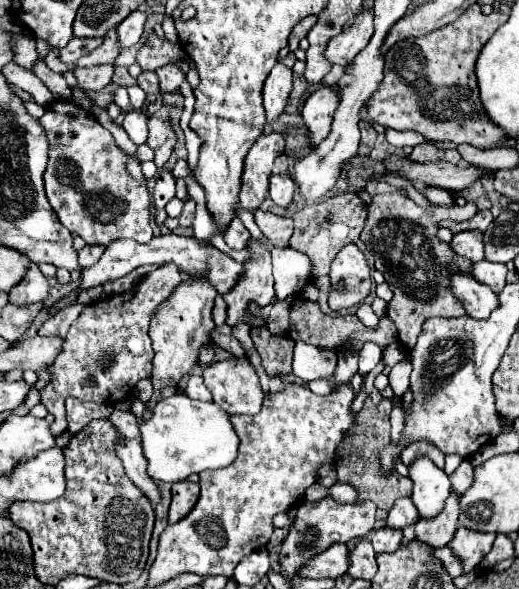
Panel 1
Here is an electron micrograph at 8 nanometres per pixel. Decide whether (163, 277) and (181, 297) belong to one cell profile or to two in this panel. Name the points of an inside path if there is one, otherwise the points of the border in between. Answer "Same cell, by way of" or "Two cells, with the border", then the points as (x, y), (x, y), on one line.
Two cells, with the border (152, 371), (155, 352), (149, 335), (149, 325), (153, 313), (166, 298), (169, 298), (169, 293), (172, 293), (172, 290), (185, 277)

